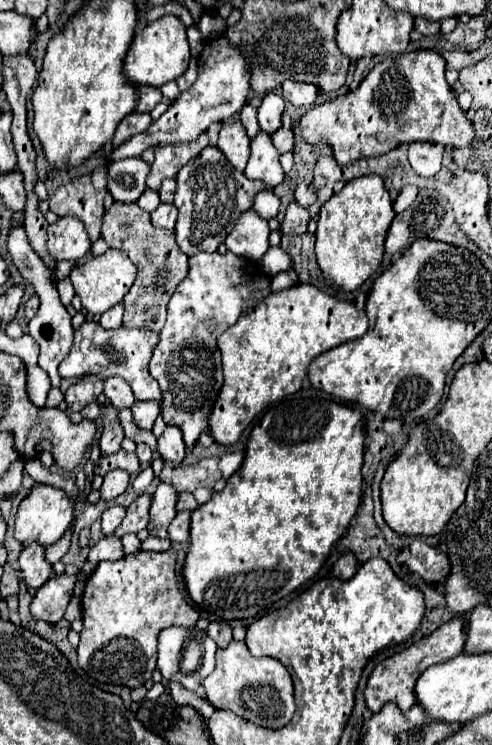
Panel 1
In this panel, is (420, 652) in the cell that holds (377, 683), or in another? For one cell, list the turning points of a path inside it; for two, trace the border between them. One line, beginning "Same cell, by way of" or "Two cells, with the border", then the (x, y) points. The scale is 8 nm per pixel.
Same cell, by way of (397, 667)

